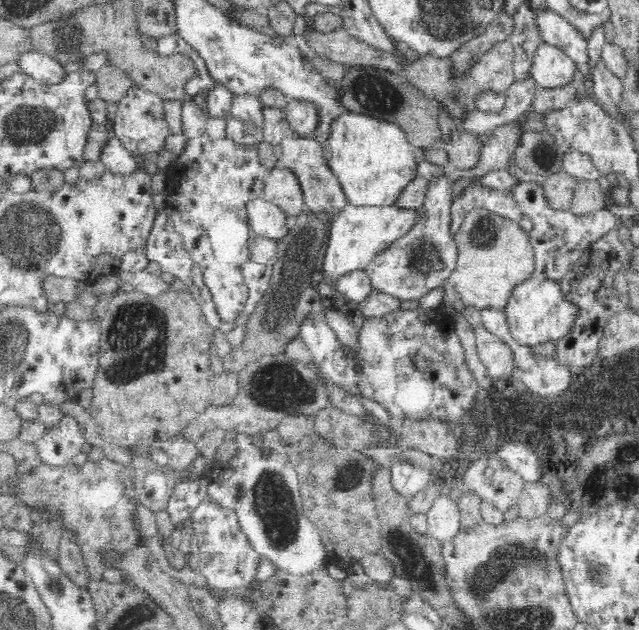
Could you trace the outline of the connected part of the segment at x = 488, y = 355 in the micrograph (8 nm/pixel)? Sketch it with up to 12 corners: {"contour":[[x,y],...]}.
{"contour":[[481,324],[474,329],[478,358],[486,375],[513,372],[510,348]]}

